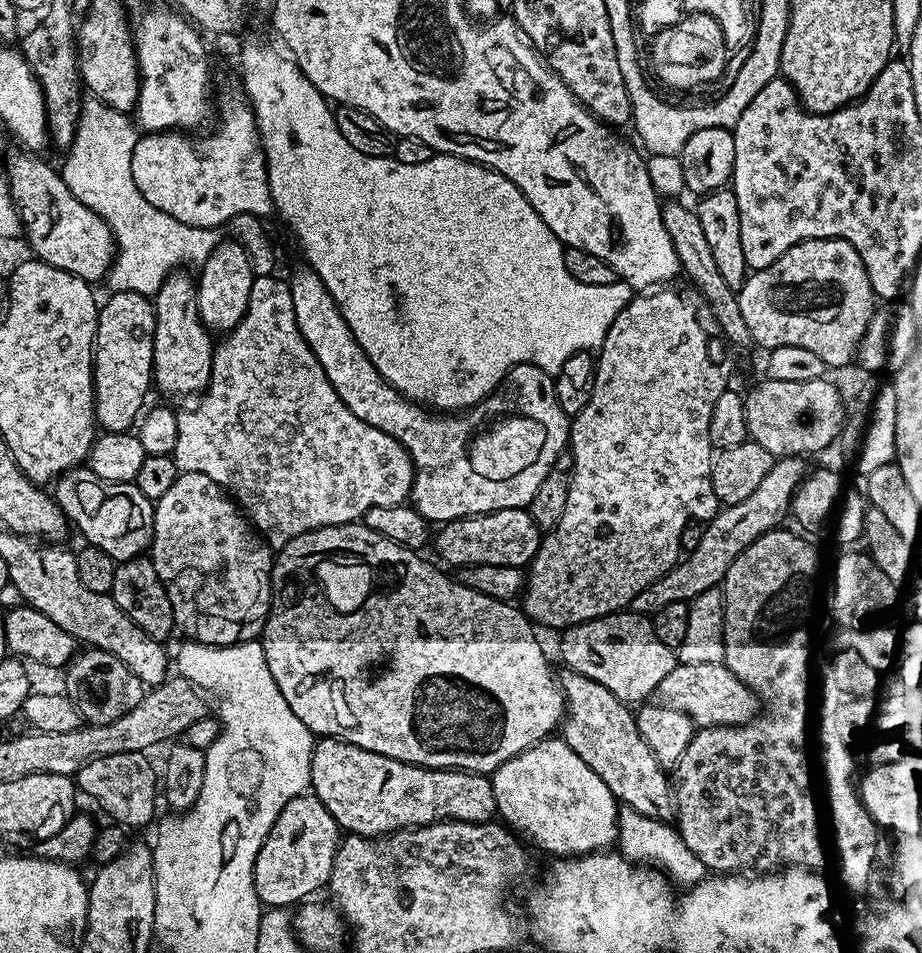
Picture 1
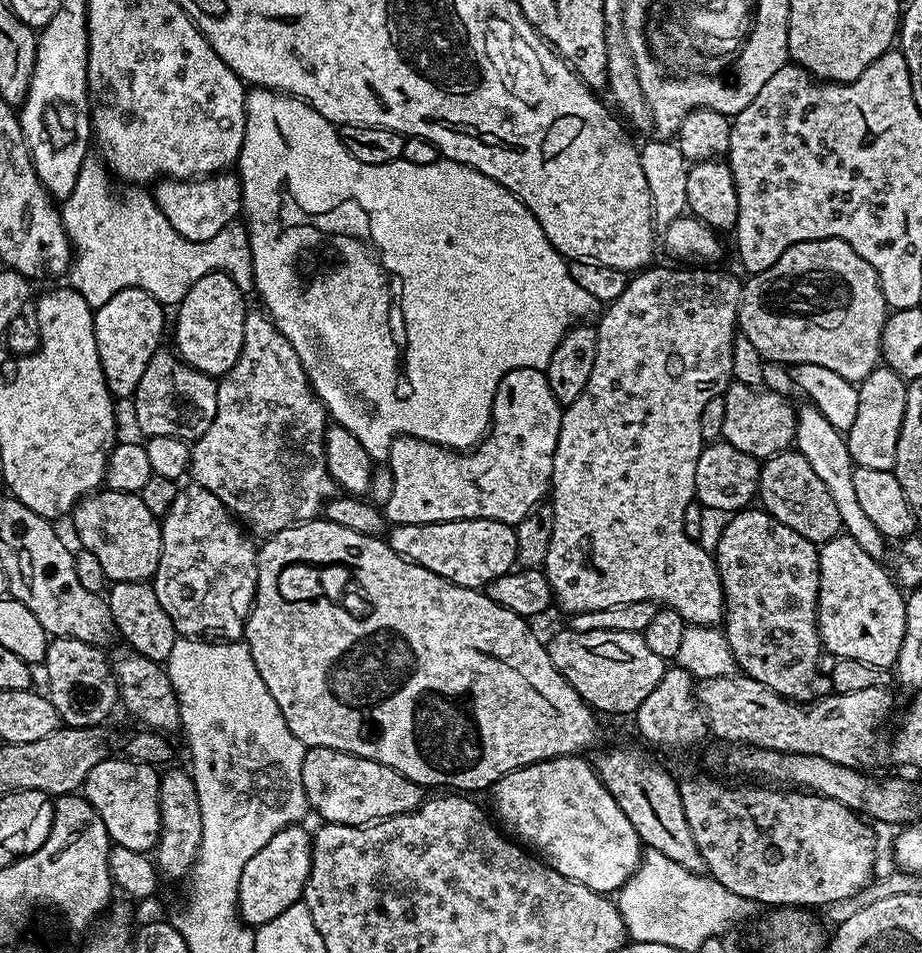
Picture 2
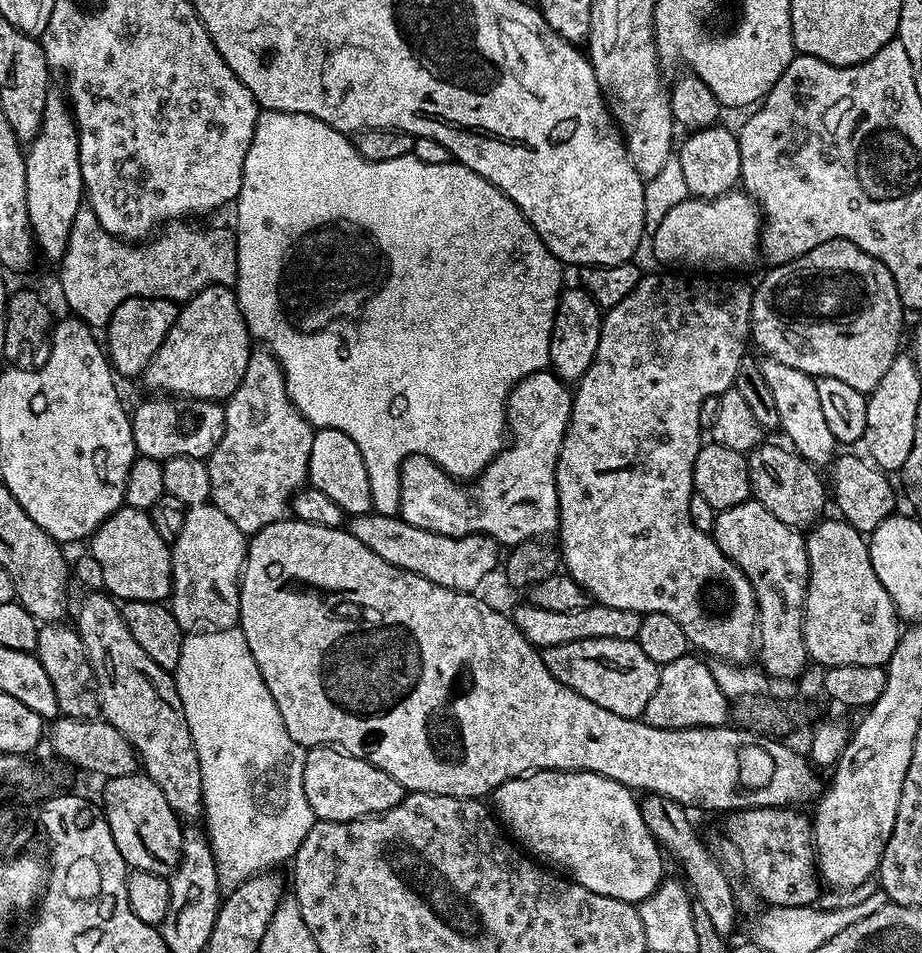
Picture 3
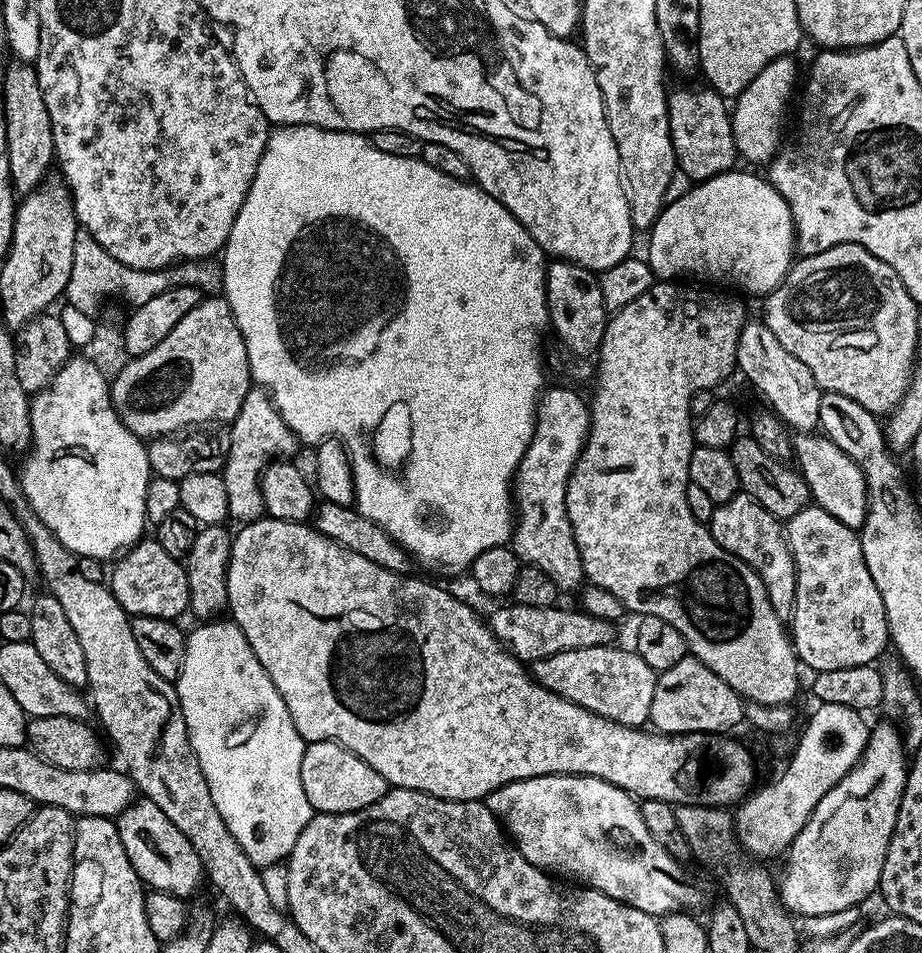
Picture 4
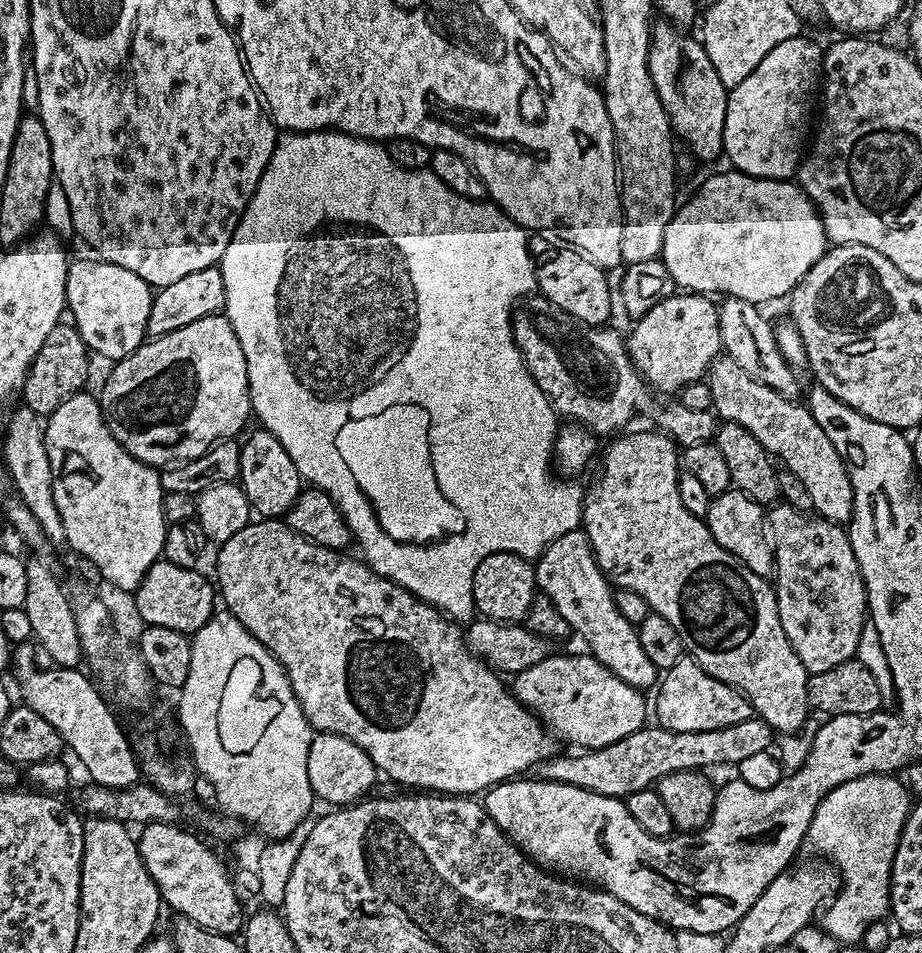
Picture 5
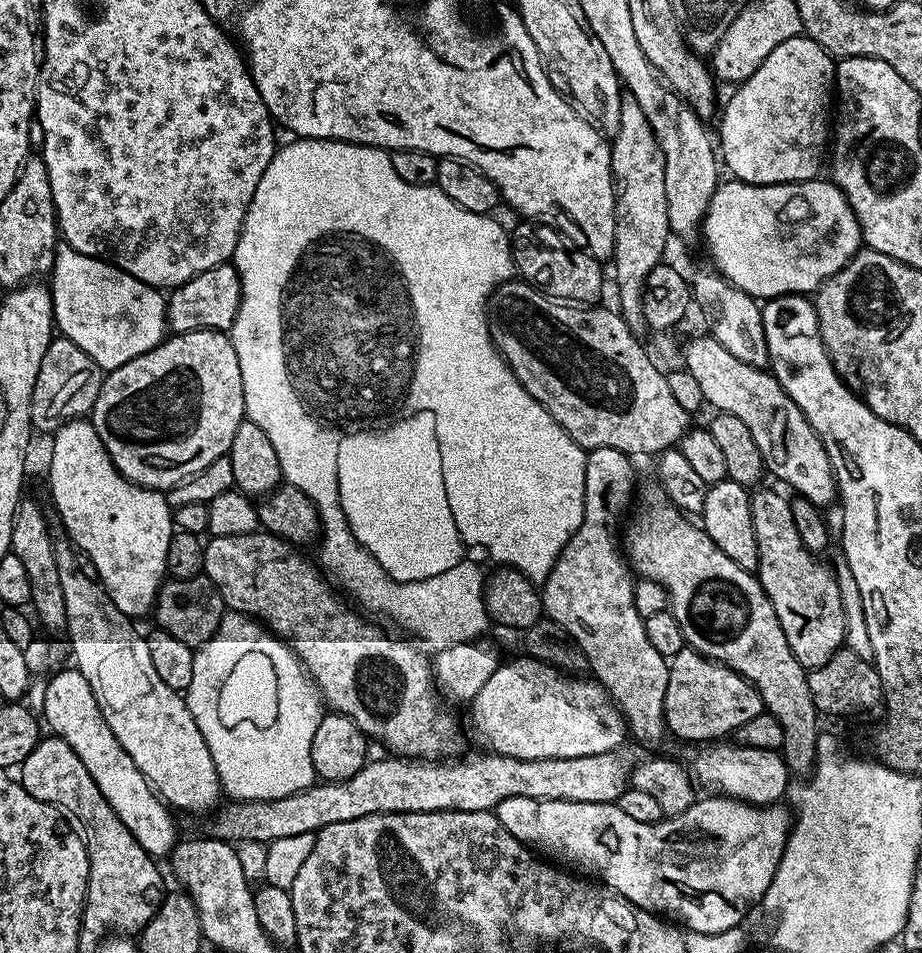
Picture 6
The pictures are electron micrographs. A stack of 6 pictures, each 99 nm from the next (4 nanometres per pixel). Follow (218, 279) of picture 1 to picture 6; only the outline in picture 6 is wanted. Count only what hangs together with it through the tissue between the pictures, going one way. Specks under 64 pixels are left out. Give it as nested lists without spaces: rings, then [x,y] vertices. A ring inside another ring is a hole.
[[[194,330],[193,332],[177,332],[169,335],[161,340],[158,346],[154,346],[154,350],[150,350],[146,354],[138,354],[138,358],[111,369],[103,377],[100,393],[90,413],[94,430],[98,434],[98,438],[102,438],[102,446],[106,446],[106,454],[110,454],[114,466],[120,473],[131,484],[157,490],[167,490],[184,480],[189,480],[191,476],[197,476],[202,470],[206,470],[206,466],[210,466],[210,462],[214,462],[214,458],[222,458],[228,455],[230,442],[234,442],[234,434],[245,418],[242,370],[238,366],[238,354],[232,345],[231,335],[227,331],[215,332],[214,330]]]

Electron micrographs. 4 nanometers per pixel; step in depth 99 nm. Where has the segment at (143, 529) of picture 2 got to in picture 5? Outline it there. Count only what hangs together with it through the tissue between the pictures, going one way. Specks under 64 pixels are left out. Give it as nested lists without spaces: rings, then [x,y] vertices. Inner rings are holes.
[[[158,559],[150,570],[146,570],[135,590],[136,612],[144,619],[145,625],[166,626],[170,630],[195,634],[218,608],[217,589],[209,577],[208,580],[196,568],[174,566],[174,562]]]

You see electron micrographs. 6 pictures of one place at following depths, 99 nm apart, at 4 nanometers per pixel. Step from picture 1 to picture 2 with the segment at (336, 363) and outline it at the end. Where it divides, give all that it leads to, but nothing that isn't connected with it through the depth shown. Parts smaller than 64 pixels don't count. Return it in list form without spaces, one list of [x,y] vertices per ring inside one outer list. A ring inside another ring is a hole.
[[[519,368],[518,370],[510,370],[510,374],[506,374],[498,382],[496,400],[492,404],[492,423],[488,429],[488,435],[467,454],[461,454],[451,448],[443,448],[440,444],[434,442],[426,442],[422,438],[398,436],[390,446],[386,461],[386,467],[392,473],[392,489],[390,490],[390,498],[383,501],[382,504],[382,515],[385,521],[389,525],[394,525],[433,524],[434,522],[450,522],[451,520],[497,520],[513,526],[518,522],[522,522],[522,518],[526,518],[526,514],[530,514],[533,508],[545,499],[546,493],[549,491],[552,479],[552,459],[554,458],[554,450],[560,433],[561,411],[562,405],[554,398],[554,390],[550,390],[547,375],[538,368]]]

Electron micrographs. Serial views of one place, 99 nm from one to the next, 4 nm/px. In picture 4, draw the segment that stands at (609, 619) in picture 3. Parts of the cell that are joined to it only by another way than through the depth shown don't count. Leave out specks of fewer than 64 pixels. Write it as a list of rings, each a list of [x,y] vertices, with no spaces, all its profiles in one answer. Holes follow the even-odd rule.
[[[504,602],[487,617],[486,623],[500,639],[500,643],[521,662],[541,660],[550,654],[562,654],[566,650],[586,650],[590,646],[612,646],[617,643],[617,625],[613,621],[594,618],[575,607],[560,607],[539,608]]]

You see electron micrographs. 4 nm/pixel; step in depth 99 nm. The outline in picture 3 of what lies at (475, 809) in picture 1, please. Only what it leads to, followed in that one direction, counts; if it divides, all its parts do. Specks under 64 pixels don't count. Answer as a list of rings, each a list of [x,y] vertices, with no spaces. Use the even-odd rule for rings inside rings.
[[[335,746],[307,749],[304,758],[304,789],[312,813],[321,820],[357,820],[359,816],[377,816],[402,803],[406,795],[397,780],[386,770],[350,756]]]

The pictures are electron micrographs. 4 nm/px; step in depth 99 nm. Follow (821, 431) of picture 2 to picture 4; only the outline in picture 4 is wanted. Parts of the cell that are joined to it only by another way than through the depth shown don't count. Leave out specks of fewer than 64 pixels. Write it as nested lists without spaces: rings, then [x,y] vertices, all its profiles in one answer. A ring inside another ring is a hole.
[[[762,322],[745,323],[738,338],[736,368],[758,391],[764,395],[763,403],[771,408],[789,429],[800,434],[808,434],[820,428],[820,407],[822,406],[822,389],[820,383],[810,374],[806,362],[798,362],[774,334]]]

